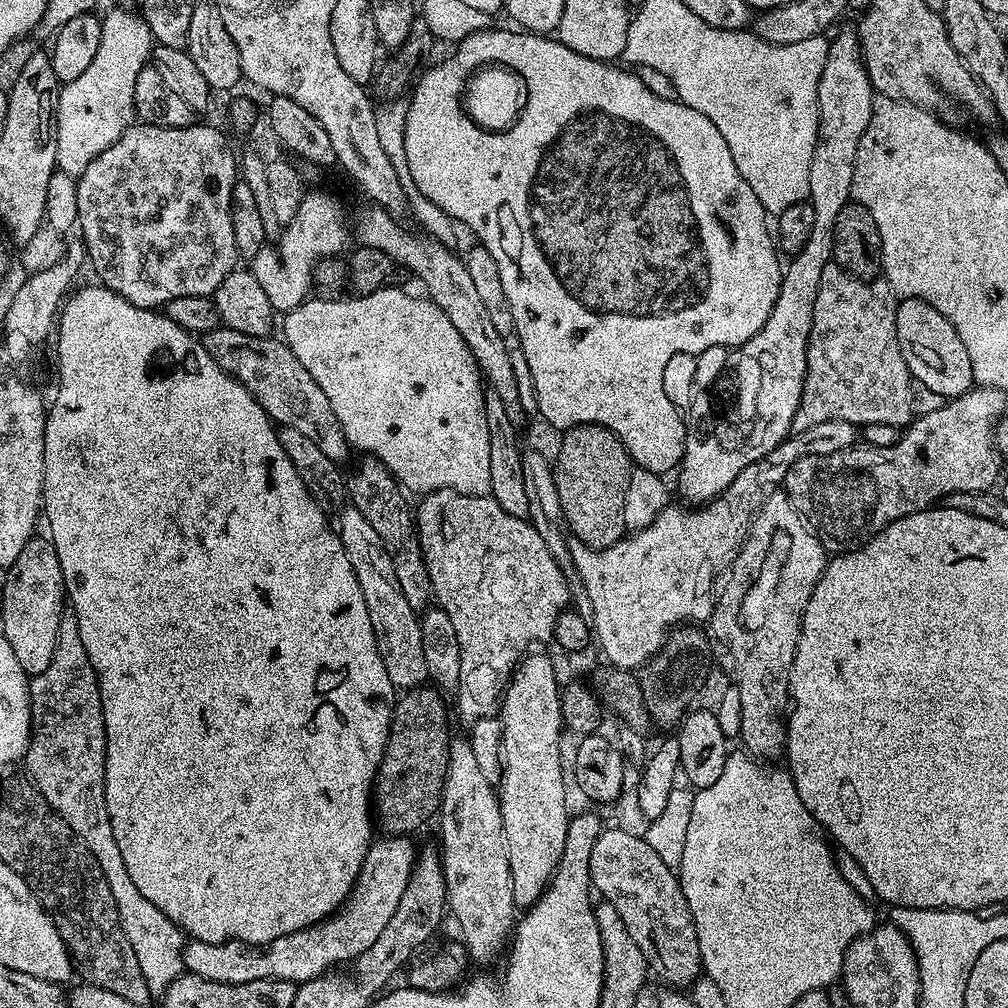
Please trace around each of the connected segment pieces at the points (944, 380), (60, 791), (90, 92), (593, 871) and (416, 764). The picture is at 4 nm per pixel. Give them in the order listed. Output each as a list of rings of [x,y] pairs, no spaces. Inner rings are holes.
[[[901,299],[896,305],[896,325],[898,326],[898,346],[902,346],[902,358],[906,358],[908,373],[915,383],[930,386],[934,394],[942,394],[946,398],[961,396],[973,387],[972,371],[970,370],[970,354],[966,354],[966,346],[962,346],[962,338],[958,338],[958,330],[934,306],[921,300]]]
[[[65,610],[58,626],[58,642],[54,646],[54,658],[50,658],[50,666],[42,670],[42,674],[31,677],[28,682],[30,706],[32,707],[32,737],[28,743],[28,752],[22,761],[28,767],[27,775],[36,789],[46,798],[46,802],[74,830],[86,850],[94,854],[98,866],[102,866],[102,874],[106,874],[106,882],[110,882],[110,894],[114,894],[114,906],[118,906],[118,918],[122,922],[122,930],[134,946],[134,954],[138,957],[138,967],[142,970],[142,978],[153,994],[162,994],[179,976],[185,975],[184,946],[185,933],[154,902],[149,902],[134,886],[130,873],[126,871],[126,862],[122,862],[122,850],[118,850],[118,842],[114,842],[114,830],[110,830],[110,814],[106,814],[106,794],[104,793],[104,767],[106,766],[106,730],[104,729],[104,711],[100,701],[100,683],[94,674],[94,666],[90,666],[90,658],[86,654],[86,646],[82,646],[82,638],[78,634],[78,618],[75,612]]]
[[[112,8],[103,13],[100,25],[102,42],[98,42],[94,62],[90,62],[86,74],[63,85],[57,98],[56,167],[74,177],[80,176],[92,159],[106,150],[106,146],[114,146],[114,142],[118,142],[137,119],[134,82],[138,82],[138,74],[142,74],[142,66],[154,47],[152,31],[139,15]]]
[[[617,826],[605,827],[601,831],[600,837],[594,842],[594,850],[590,850],[590,870],[588,871],[588,880],[601,892],[603,899],[614,906],[614,910],[618,910],[618,914],[622,914],[622,922],[626,922],[626,930],[630,930],[630,938],[634,938],[634,942],[638,942],[638,950],[642,950],[642,954],[648,960],[649,969],[653,973],[656,972],[665,980],[668,986],[691,986],[696,983],[701,975],[700,951],[698,950],[698,934],[694,930],[694,918],[690,914],[690,906],[686,906],[686,898],[682,894],[682,886],[680,885],[679,875],[670,867],[666,866],[666,862],[662,862],[662,858],[658,858],[658,854],[654,854],[654,846],[648,844],[647,839],[635,837],[626,834]]]
[[[421,686],[403,693],[395,701],[392,710],[392,725],[388,731],[388,741],[380,769],[376,772],[374,785],[374,816],[384,823],[383,831],[393,836],[412,834],[428,819],[440,811],[440,795],[444,793],[444,779],[448,773],[448,708],[444,705],[445,697],[435,686]]]

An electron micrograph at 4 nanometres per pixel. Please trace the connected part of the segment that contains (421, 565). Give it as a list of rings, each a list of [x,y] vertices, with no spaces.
[[[367,454],[349,471],[346,476],[346,496],[351,507],[362,510],[366,514],[366,522],[374,526],[378,538],[382,538],[382,546],[386,546],[386,554],[392,556],[394,570],[398,574],[398,586],[402,586],[402,594],[406,594],[406,602],[417,610],[429,607],[433,599],[430,578],[426,564],[420,553],[420,539],[416,533],[414,508],[399,480],[392,477],[392,471],[376,456]]]

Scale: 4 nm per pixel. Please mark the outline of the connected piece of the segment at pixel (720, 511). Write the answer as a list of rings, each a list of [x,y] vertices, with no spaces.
[[[838,419],[818,422],[810,426],[810,430],[792,432],[788,439],[774,446],[770,454],[750,462],[750,466],[746,466],[746,470],[742,470],[742,474],[738,474],[738,478],[730,482],[726,491],[703,506],[666,507],[662,514],[658,514],[658,518],[654,518],[654,522],[650,522],[650,526],[625,535],[614,546],[597,552],[585,546],[581,540],[569,539],[568,552],[575,574],[580,575],[579,587],[584,588],[593,606],[591,627],[603,659],[608,659],[607,663],[614,668],[639,670],[658,654],[658,650],[668,640],[669,632],[681,626],[699,625],[699,620],[711,621],[718,599],[718,581],[736,561],[744,539],[748,536],[748,525],[752,523],[753,516],[765,498],[783,485],[790,466],[794,466],[794,462],[804,456],[838,454],[844,448],[853,447],[857,443],[856,438],[858,440],[858,428],[855,424]]]

